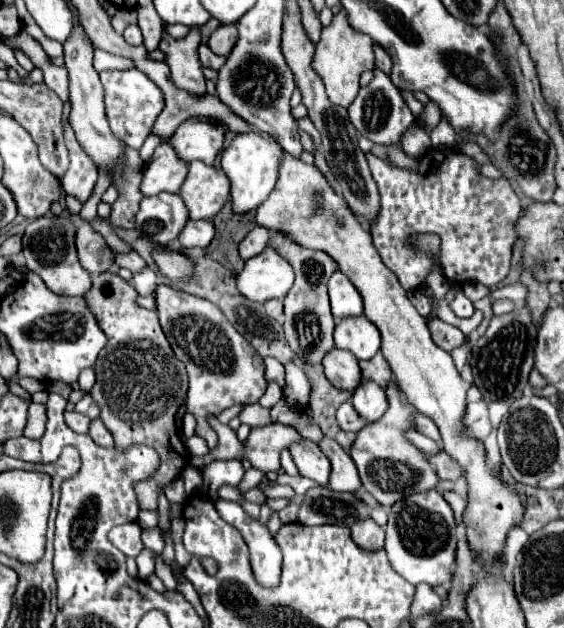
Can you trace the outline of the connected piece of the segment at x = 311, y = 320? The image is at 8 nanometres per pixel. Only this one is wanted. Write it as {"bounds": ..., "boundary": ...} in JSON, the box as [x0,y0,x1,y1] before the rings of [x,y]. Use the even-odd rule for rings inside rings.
{"bounds":[270,232,338,368],"boundary":[[[270,232],[270,236],[272,236],[272,246],[278,248],[286,256],[286,260],[290,260],[290,266],[294,268],[294,274],[296,274],[294,284],[284,298],[286,340],[290,342],[290,348],[294,348],[294,352],[298,352],[298,356],[302,356],[304,360],[310,360],[316,368],[320,368],[322,356],[326,356],[326,352],[330,352],[334,348],[332,332],[334,332],[336,324],[334,324],[334,316],[330,312],[326,284],[338,266],[334,266],[334,260],[330,260],[324,252],[298,248],[298,244],[290,244],[290,240],[282,240],[282,236],[274,236],[274,232]]]}

